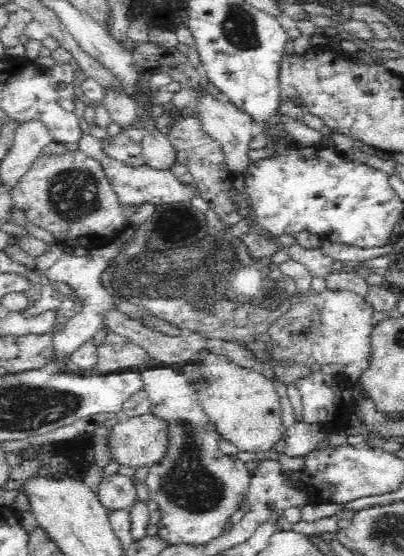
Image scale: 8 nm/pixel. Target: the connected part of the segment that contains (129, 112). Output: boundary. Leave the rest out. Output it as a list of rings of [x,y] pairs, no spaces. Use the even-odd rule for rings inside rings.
[[[105,88],[105,98],[103,98],[103,106],[106,107],[110,118],[117,126],[123,129],[129,129],[135,120],[137,120],[138,106],[135,98],[125,94],[123,91],[115,90],[115,88]]]

